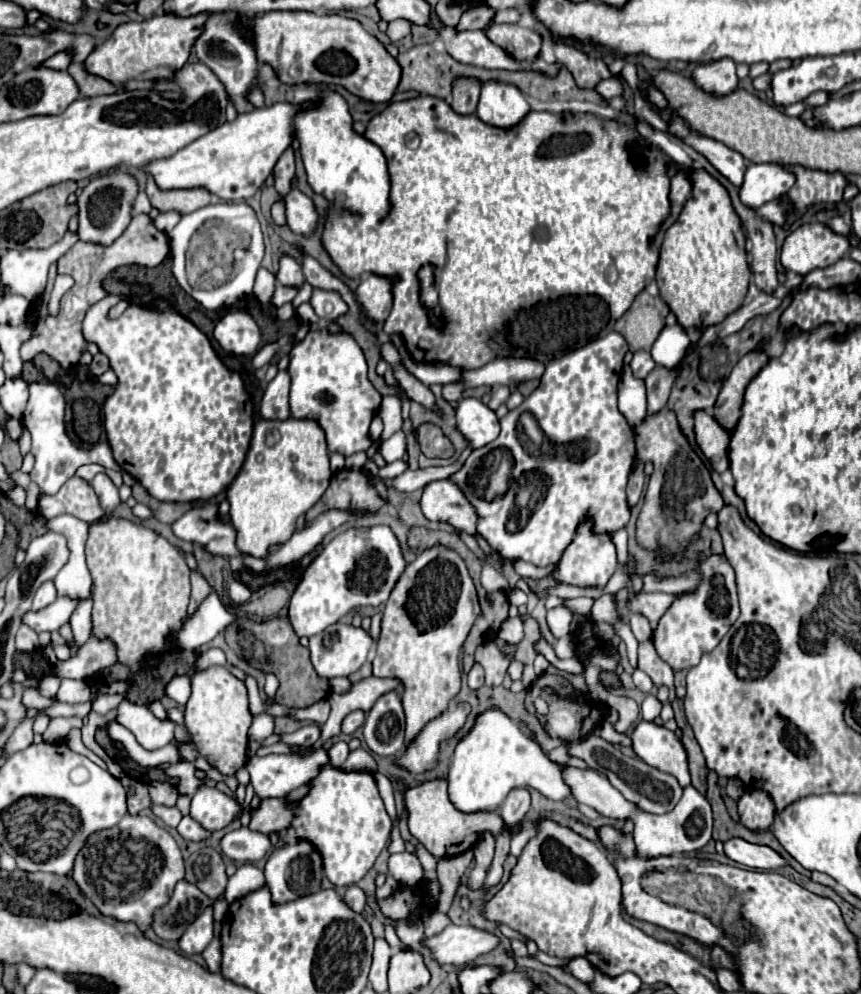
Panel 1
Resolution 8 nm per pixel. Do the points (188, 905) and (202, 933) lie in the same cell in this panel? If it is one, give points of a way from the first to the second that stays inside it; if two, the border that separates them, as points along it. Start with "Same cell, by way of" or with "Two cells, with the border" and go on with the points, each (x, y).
Two cells, with the border (178, 943), (184, 935), (186, 928), (202, 914), (203, 909), (212, 906)

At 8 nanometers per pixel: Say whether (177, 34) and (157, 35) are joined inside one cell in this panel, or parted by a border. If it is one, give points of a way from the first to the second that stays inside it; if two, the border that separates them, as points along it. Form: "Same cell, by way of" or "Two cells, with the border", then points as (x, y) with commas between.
Same cell, by way of (159, 39)

